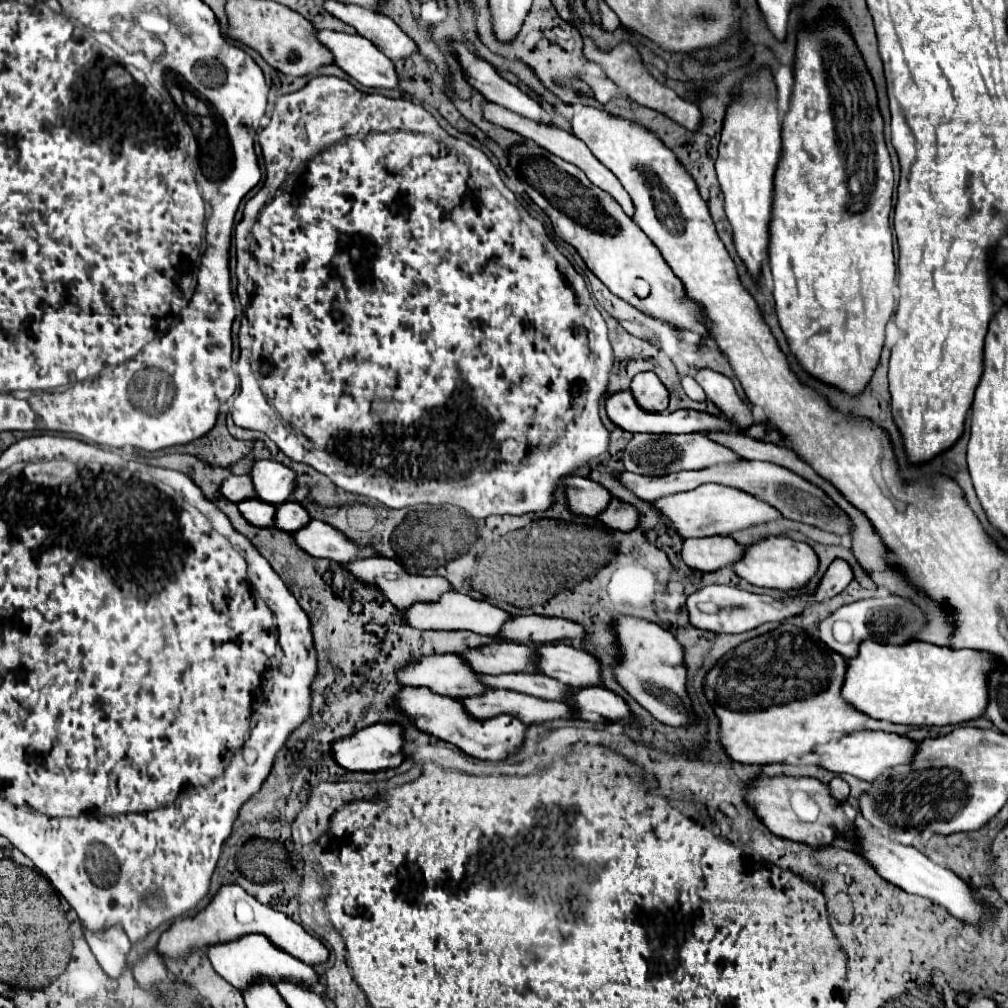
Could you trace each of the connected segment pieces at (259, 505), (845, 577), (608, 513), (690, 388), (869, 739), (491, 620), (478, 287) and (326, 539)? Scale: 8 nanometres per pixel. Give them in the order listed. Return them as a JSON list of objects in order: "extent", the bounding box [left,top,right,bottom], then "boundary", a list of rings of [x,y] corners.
[{"extent":[238,497,276,527],"boundary":[[[256,497],[252,499],[244,499],[242,503],[238,503],[240,513],[244,515],[244,519],[256,527],[274,527],[274,517],[276,517],[276,505],[264,503]]]},{"extent":[810,559,854,601],"boundary":[[[834,559],[822,579],[822,583],[818,585],[814,597],[810,597],[812,601],[824,601],[824,599],[830,599],[834,597],[836,593],[844,591],[846,585],[854,579],[854,573],[852,573],[852,567],[844,561],[844,559]]]},{"extent":[598,499,640,531],"boundary":[[[612,499],[608,509],[598,517],[606,527],[618,531],[634,531],[640,525],[640,513],[634,505],[620,499]]]},{"extent":[682,375,706,401],"boundary":[[[690,375],[682,377],[682,387],[684,387],[684,391],[686,391],[686,395],[688,395],[690,399],[694,399],[694,401],[706,401],[704,389],[702,389]]]},{"extent":[814,731,918,781],"boundary":[[[858,731],[842,737],[836,743],[818,745],[814,753],[822,755],[824,761],[820,763],[824,769],[834,773],[850,773],[864,781],[874,781],[884,773],[884,769],[892,769],[896,765],[912,765],[918,755],[918,743],[910,737],[896,735],[896,733],[884,733],[884,731]]]},{"extent":[404,593,512,637],"boundary":[[[448,593],[442,595],[438,601],[418,601],[410,609],[404,611],[406,621],[416,629],[468,629],[478,635],[490,635],[496,637],[502,633],[502,627],[512,615],[496,605],[492,605],[486,599],[472,599],[462,593]]]},{"extent":[232,77,614,519],"boundary":[[[314,77],[310,79],[300,91],[294,91],[290,95],[282,95],[276,101],[272,119],[268,127],[264,127],[258,135],[262,155],[266,161],[266,181],[262,189],[246,203],[244,207],[244,217],[236,225],[236,255],[238,255],[238,265],[236,265],[236,277],[238,277],[238,299],[244,307],[244,319],[242,319],[242,329],[240,329],[240,361],[238,361],[238,375],[240,375],[240,395],[234,401],[232,409],[232,419],[238,427],[242,429],[252,429],[252,431],[262,431],[266,433],[284,455],[288,455],[292,461],[306,463],[314,467],[316,471],[324,473],[336,487],[364,495],[370,499],[380,501],[386,507],[408,507],[408,505],[456,505],[468,511],[474,519],[484,519],[488,515],[524,515],[532,511],[546,511],[552,501],[554,493],[558,489],[558,483],[570,475],[574,475],[578,469],[586,467],[594,457],[606,453],[610,445],[610,431],[604,427],[600,419],[600,399],[608,389],[608,379],[614,369],[614,353],[612,345],[608,341],[608,329],[606,323],[596,309],[590,291],[586,289],[584,277],[572,267],[572,263],[556,249],[556,245],[548,239],[546,229],[540,221],[536,221],[518,201],[514,201],[514,193],[510,193],[504,183],[500,183],[498,169],[492,165],[492,161],[486,157],[484,151],[468,145],[466,141],[460,141],[452,135],[448,135],[438,121],[428,113],[422,105],[414,105],[406,99],[390,99],[378,93],[364,93],[356,89],[352,83],[346,79],[338,77]]]},{"extent":[294,521,380,563],"boundary":[[[310,521],[306,527],[294,531],[294,539],[306,553],[340,563],[352,563],[352,559],[380,555],[374,545],[352,543],[352,539],[344,539],[344,535],[336,531],[336,527],[324,521]]]}]

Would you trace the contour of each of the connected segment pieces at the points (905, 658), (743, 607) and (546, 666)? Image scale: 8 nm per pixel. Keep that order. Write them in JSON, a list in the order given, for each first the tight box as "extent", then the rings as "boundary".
[{"extent":[842,639,1004,727],"boundary":[[[868,639],[860,645],[858,657],[848,661],[842,695],[874,719],[918,727],[960,725],[984,715],[990,673],[1000,669],[1004,669],[1002,659],[988,651],[938,647],[924,641],[882,645]]]},{"extent":[686,585,808,633],"boundary":[[[708,585],[700,591],[692,593],[686,601],[690,623],[698,629],[708,629],[716,633],[742,633],[754,629],[768,621],[782,621],[784,617],[800,613],[808,605],[808,597],[800,599],[772,599],[766,595],[754,595],[748,591],[740,591],[726,585]]]},{"extent":[536,645,602,689],"boundary":[[[542,645],[536,647],[540,655],[540,671],[576,689],[602,687],[602,665],[588,653],[572,645]]]}]

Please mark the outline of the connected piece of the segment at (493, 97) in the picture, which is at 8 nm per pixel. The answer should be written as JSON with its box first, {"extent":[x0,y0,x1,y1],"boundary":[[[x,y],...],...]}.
{"extent":[454,45,542,119],"boundary":[[[454,45],[454,51],[458,53],[458,59],[464,67],[466,79],[472,83],[476,91],[480,91],[488,101],[508,107],[510,111],[516,111],[518,115],[524,115],[526,119],[542,119],[542,105],[532,99],[530,95],[522,93],[518,85],[508,83],[502,79],[496,69],[492,69],[490,63],[476,59],[464,45]]]}

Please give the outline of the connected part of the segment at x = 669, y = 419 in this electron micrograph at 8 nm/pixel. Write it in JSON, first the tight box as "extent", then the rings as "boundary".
{"extent":[606,391,736,433],"boundary":[[[620,391],[606,401],[608,417],[614,421],[614,425],[632,431],[632,433],[708,433],[708,431],[724,431],[724,429],[736,429],[732,423],[728,423],[724,417],[716,417],[702,411],[662,411],[662,413],[650,413],[644,411],[636,399],[632,399],[630,391]]]}

